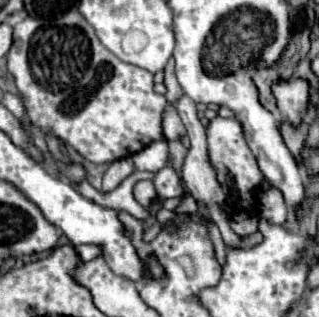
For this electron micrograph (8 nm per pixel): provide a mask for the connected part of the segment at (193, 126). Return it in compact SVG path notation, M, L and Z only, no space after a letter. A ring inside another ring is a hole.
M184 94L184 96L180 96L180 100L176 102L176 110L178 110L178 116L182 118L182 122L184 122L186 130L188 130L188 138L190 138L190 150L188 150L188 156L186 156L186 162L184 162L184 164L188 164L190 168L184 168L184 170L182 170L182 176L184 176L184 180L186 180L186 186L188 186L188 190L190 190L190 194L192 194L192 198L194 198L196 202L206 204L206 208L208 208L208 212L210 212L210 218L212 218L212 220L216 222L216 226L220 228L226 246L238 246L238 244L240 244L240 236L230 228L228 218L226 218L226 214L224 214L224 210L222 210L222 204L224 204L226 194L224 194L224 190L220 188L218 180L214 178L214 166L210 166L210 156L208 156L208 146L206 146L206 128L200 124L200 120L198 120L198 116L196 116L196 104L194 104L190 98L186 98L186 94Z

